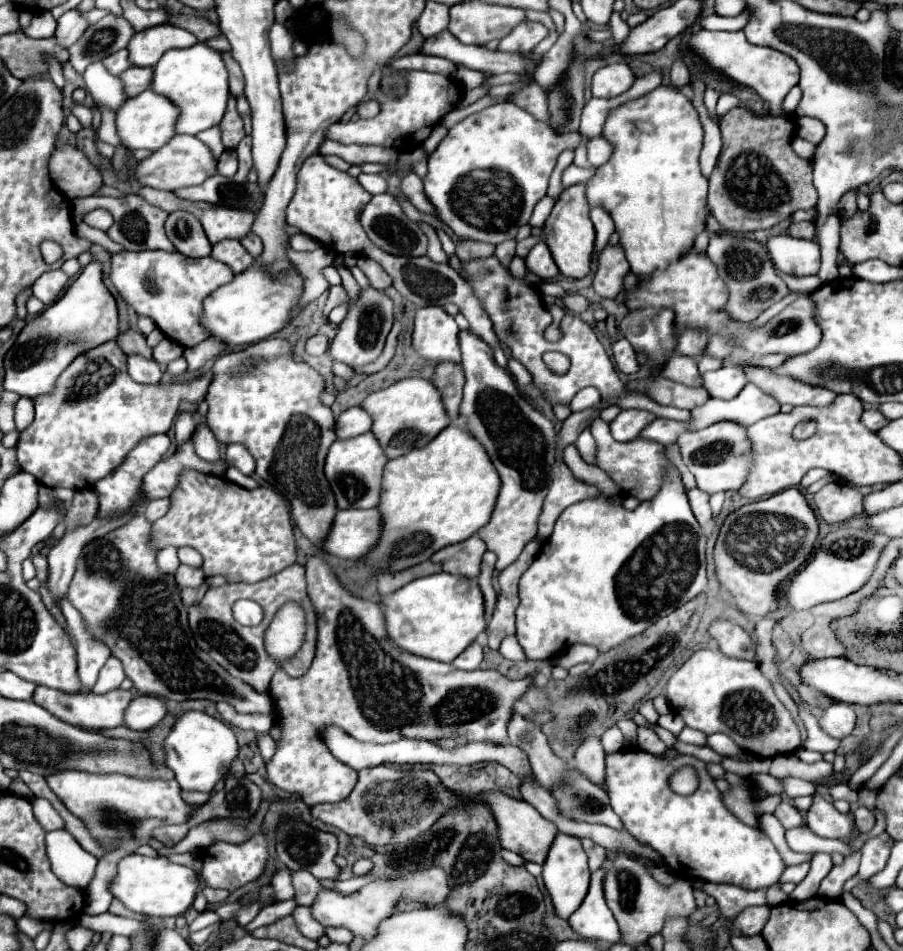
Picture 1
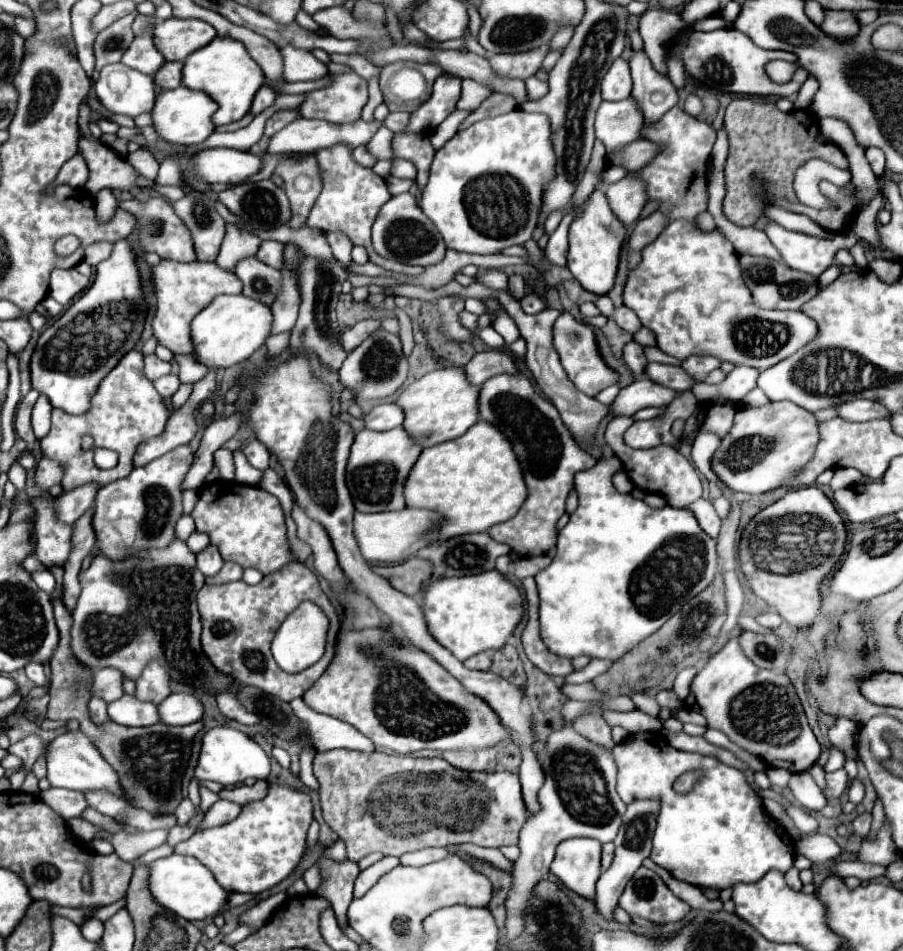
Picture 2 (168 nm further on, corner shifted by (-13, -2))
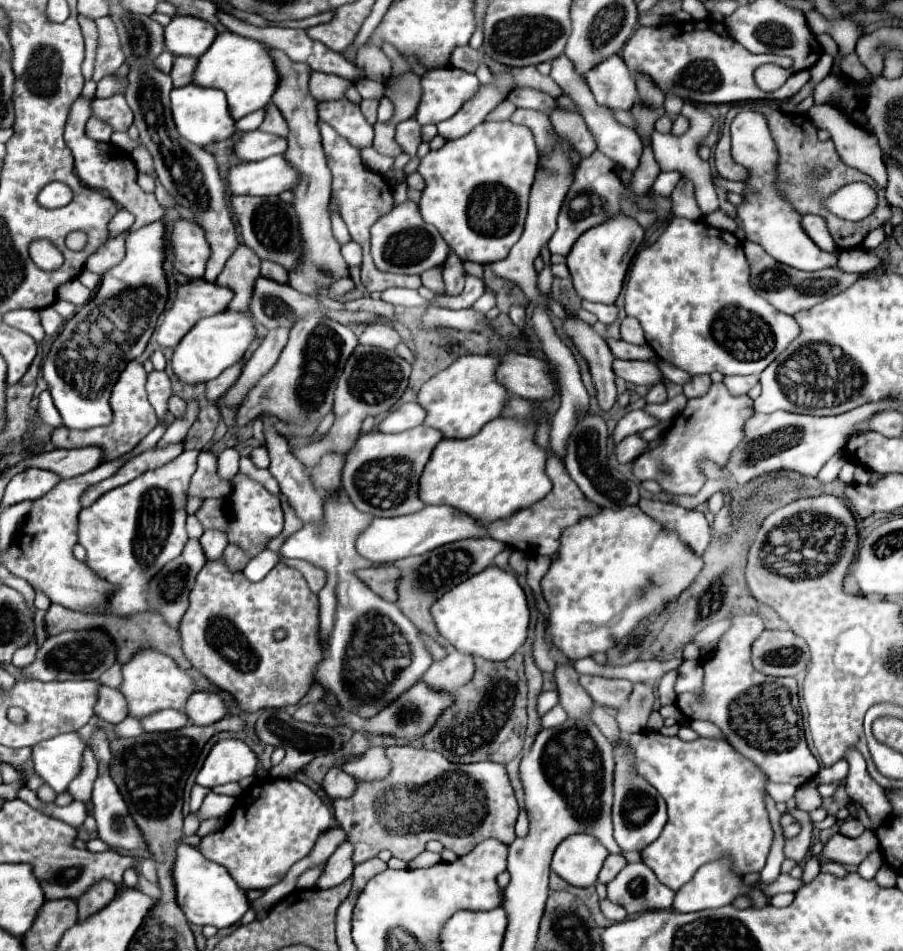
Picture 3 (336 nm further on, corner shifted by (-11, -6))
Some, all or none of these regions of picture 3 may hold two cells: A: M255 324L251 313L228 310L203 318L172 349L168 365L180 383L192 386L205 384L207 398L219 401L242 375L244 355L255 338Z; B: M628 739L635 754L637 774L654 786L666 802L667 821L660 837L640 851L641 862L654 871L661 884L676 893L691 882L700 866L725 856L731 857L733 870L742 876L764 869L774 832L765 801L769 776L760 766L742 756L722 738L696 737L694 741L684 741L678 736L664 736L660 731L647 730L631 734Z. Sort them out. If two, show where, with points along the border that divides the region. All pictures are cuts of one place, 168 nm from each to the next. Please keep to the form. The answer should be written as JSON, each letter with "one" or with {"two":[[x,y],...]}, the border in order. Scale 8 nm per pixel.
{"A":{"two":[[243,358],[241,357],[217,377],[205,384]]},"B":"one"}

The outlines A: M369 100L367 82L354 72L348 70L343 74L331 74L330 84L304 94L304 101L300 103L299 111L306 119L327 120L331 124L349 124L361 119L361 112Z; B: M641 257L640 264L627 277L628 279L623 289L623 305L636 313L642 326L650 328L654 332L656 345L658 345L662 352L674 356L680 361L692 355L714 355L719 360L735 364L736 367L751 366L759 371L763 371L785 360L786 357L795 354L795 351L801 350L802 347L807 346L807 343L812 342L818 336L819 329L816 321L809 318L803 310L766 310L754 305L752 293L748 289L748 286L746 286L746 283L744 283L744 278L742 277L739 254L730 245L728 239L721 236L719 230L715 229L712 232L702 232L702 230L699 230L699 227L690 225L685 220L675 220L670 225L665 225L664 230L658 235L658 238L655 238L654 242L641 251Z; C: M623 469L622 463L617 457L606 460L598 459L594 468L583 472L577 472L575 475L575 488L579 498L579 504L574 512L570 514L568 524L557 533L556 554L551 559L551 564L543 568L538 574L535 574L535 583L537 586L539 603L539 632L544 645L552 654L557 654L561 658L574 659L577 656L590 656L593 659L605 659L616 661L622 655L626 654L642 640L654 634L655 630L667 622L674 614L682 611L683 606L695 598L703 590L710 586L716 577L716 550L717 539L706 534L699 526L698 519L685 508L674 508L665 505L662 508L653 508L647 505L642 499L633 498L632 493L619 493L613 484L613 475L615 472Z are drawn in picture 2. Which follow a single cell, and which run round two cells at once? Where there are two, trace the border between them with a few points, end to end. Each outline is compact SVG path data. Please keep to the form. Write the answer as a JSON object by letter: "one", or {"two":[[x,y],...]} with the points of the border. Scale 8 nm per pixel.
{"A":"one","B":"one","C":"one"}

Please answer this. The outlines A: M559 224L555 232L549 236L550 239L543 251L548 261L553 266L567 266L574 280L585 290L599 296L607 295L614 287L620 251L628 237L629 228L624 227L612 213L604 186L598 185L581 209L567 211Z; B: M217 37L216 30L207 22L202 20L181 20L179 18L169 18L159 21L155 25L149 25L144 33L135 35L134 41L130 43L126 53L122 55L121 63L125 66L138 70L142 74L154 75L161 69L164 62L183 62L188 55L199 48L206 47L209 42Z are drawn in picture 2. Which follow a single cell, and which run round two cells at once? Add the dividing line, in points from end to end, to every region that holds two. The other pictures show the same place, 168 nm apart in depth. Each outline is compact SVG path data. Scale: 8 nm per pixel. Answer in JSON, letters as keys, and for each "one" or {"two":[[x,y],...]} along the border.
{"A":{"two":[[577,210],[567,229],[567,265]]},"B":{"two":[[155,25],[152,28],[152,42],[165,61]]}}

